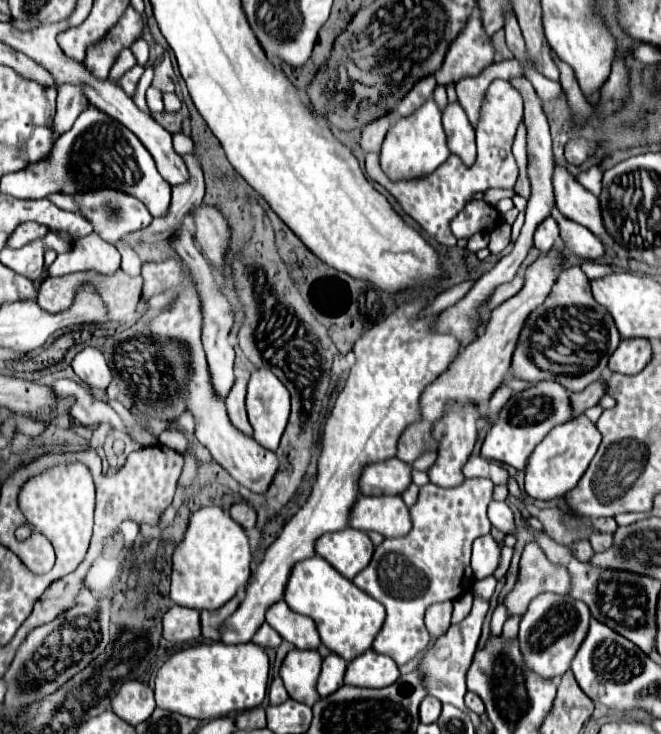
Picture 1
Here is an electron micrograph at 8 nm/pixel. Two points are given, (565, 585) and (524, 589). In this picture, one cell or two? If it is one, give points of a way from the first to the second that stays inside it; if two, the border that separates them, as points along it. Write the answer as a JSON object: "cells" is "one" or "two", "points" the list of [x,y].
{"cells":"one","points":[[541,573]]}

